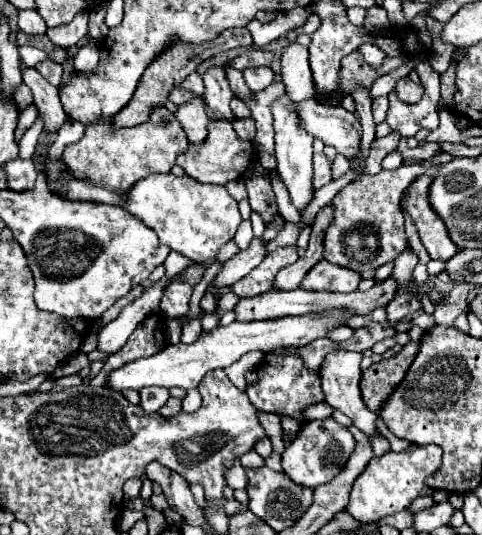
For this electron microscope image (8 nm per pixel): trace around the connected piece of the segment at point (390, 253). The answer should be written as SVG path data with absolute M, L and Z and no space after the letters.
M436 163L432 165L408 165L400 167L396 171L382 171L378 175L364 175L350 185L346 185L334 199L332 209L336 211L332 219L332 227L324 231L324 259L352 269L352 271L368 271L378 269L380 265L394 261L408 245L406 233L404 233L404 217L400 209L400 197L402 191L410 185L410 181L418 175L436 177L438 175Z

